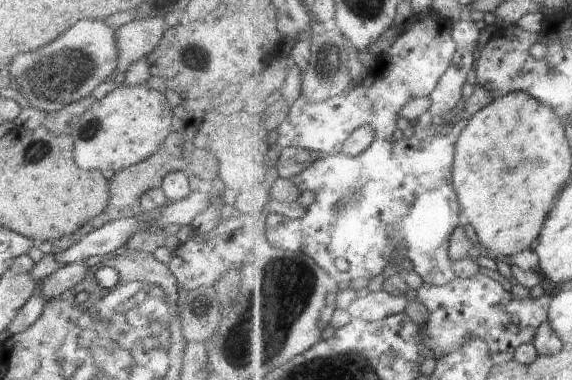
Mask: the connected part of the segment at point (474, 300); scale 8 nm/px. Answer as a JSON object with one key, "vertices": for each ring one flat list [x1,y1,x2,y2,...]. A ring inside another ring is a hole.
{"vertices":[[481,273,473,279,457,279,447,287,435,287,425,283,417,290,419,302,423,301,431,311,429,335,433,341,430,348,435,349,435,357,443,357,465,345,465,337,483,337,489,342,492,356,497,364,508,364,516,359,516,351,525,344,533,344,540,327,550,321,550,309,554,297,544,295,540,298,527,296,524,299,507,291,505,285],[467,315,467,319,465,319]]}

